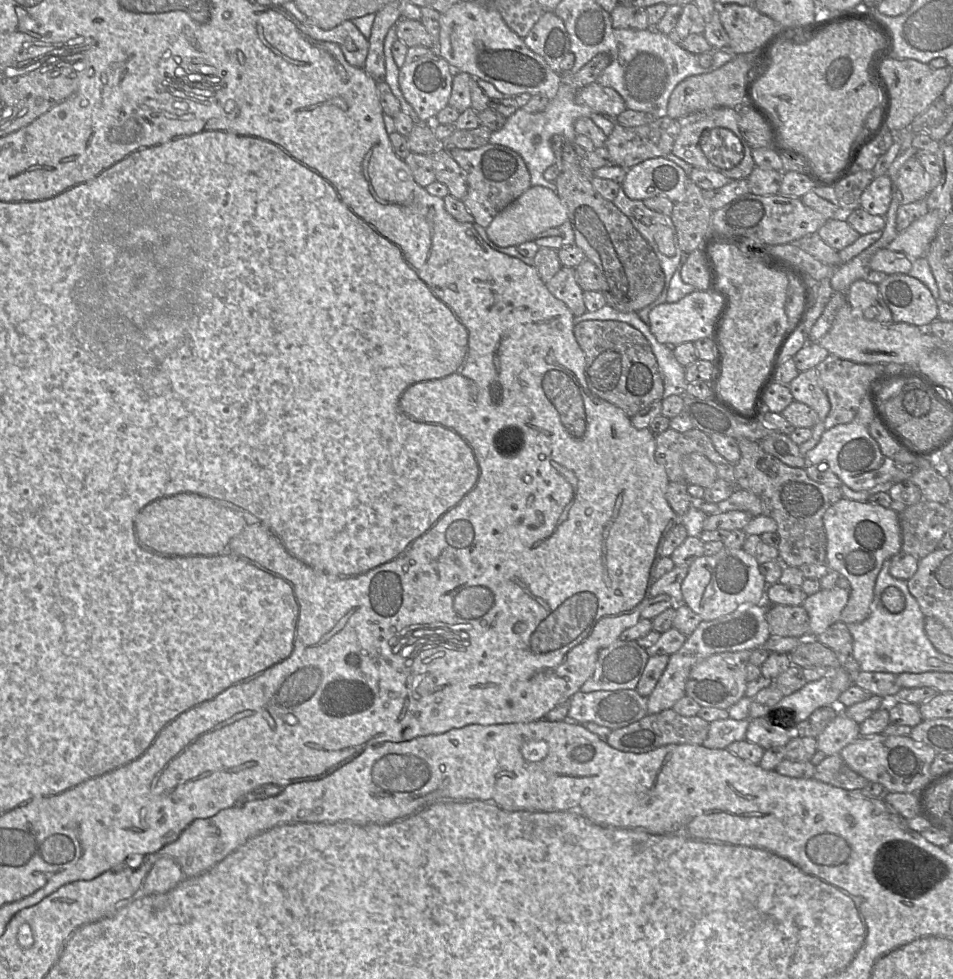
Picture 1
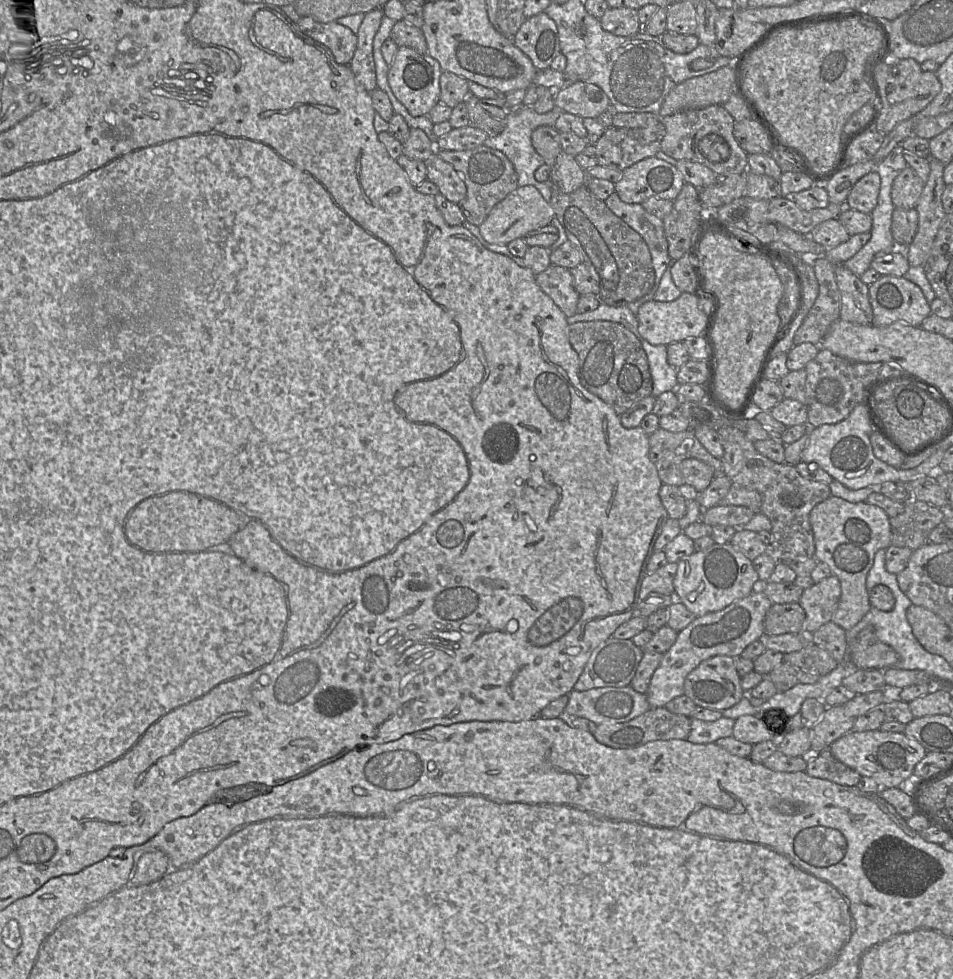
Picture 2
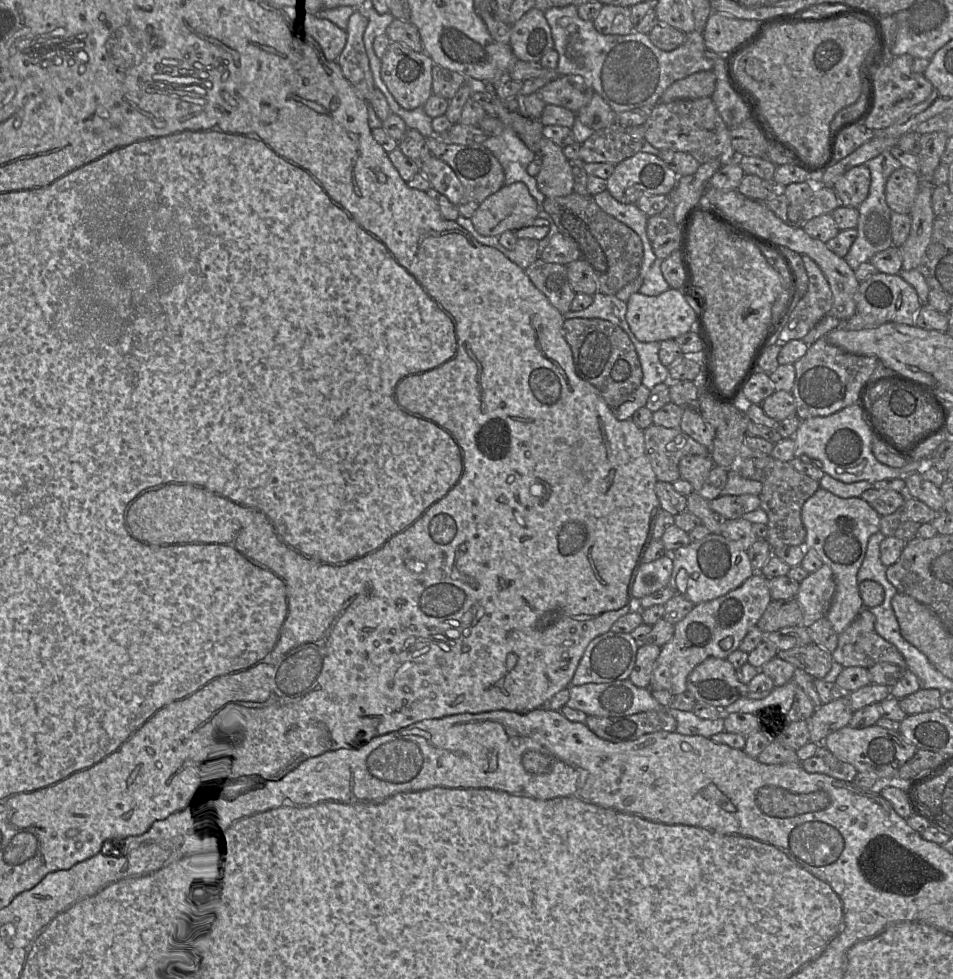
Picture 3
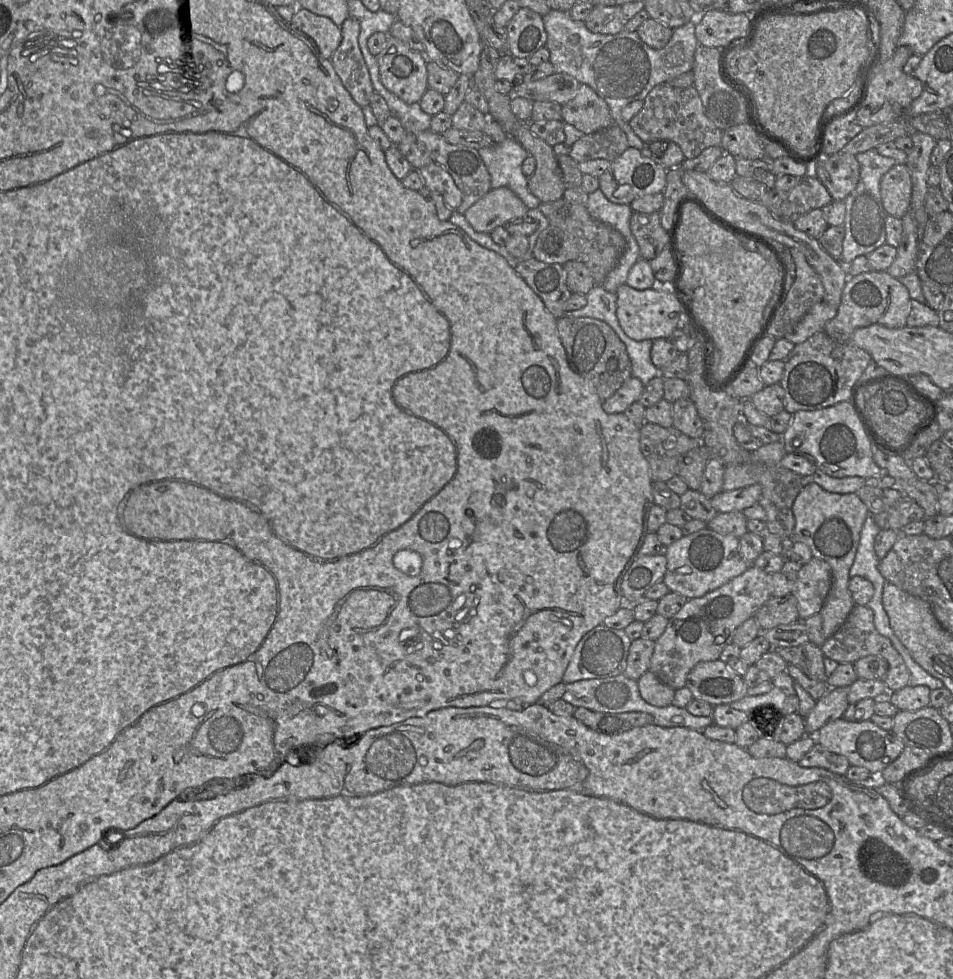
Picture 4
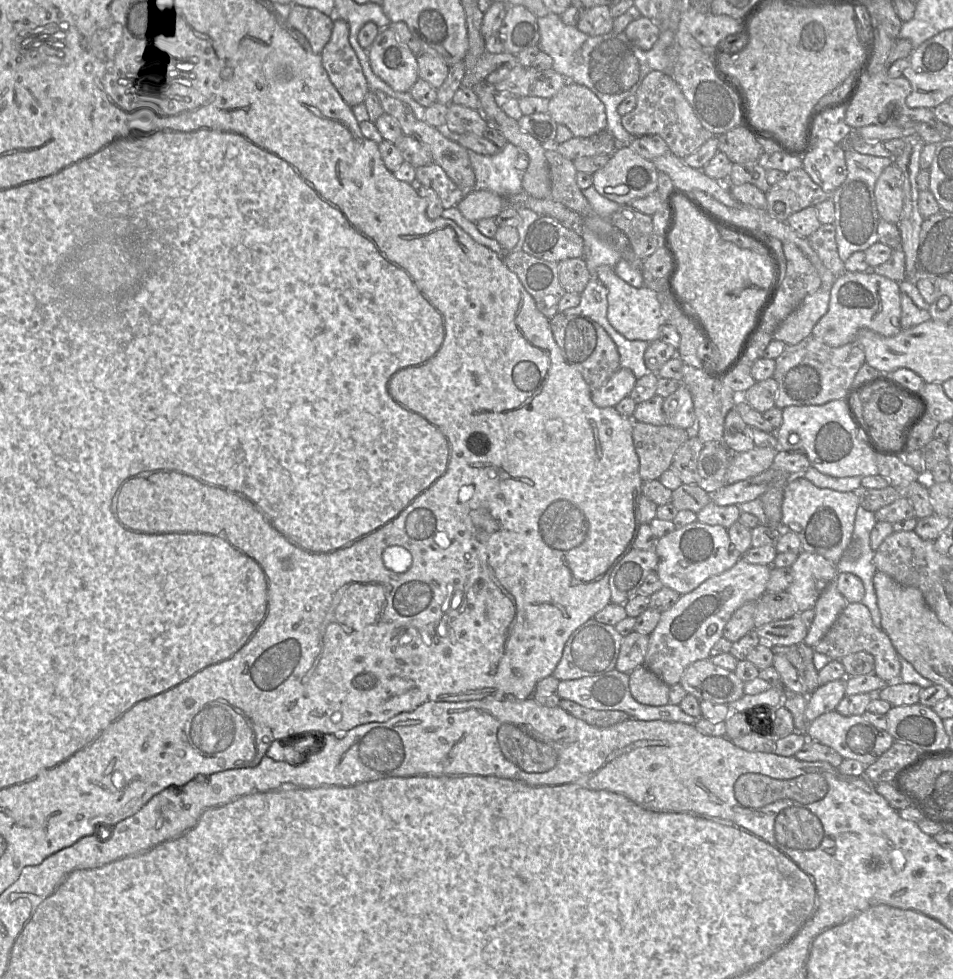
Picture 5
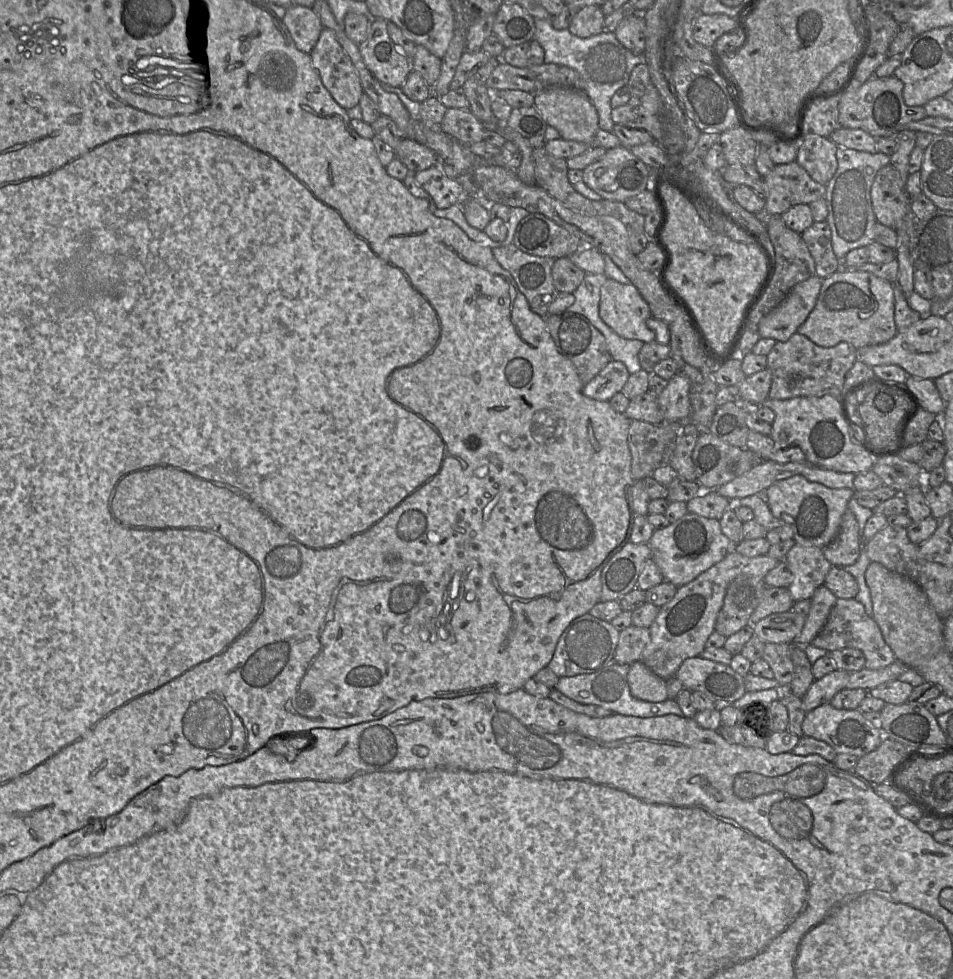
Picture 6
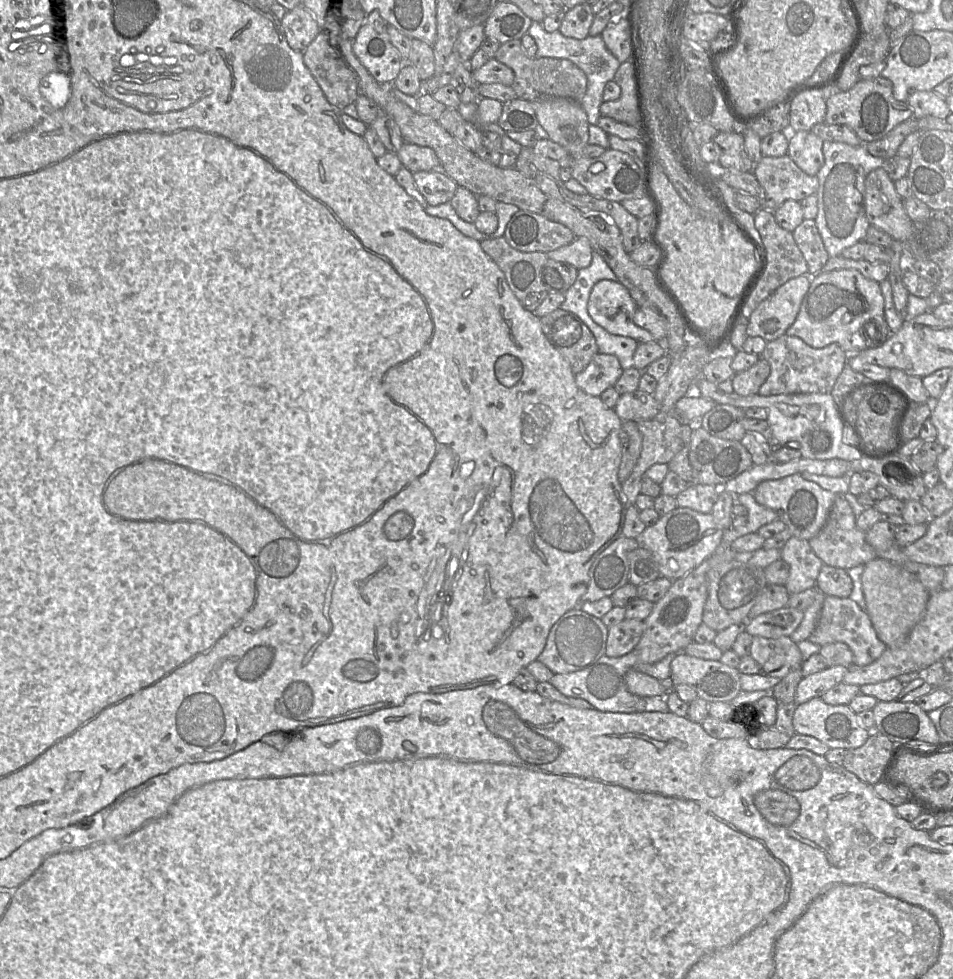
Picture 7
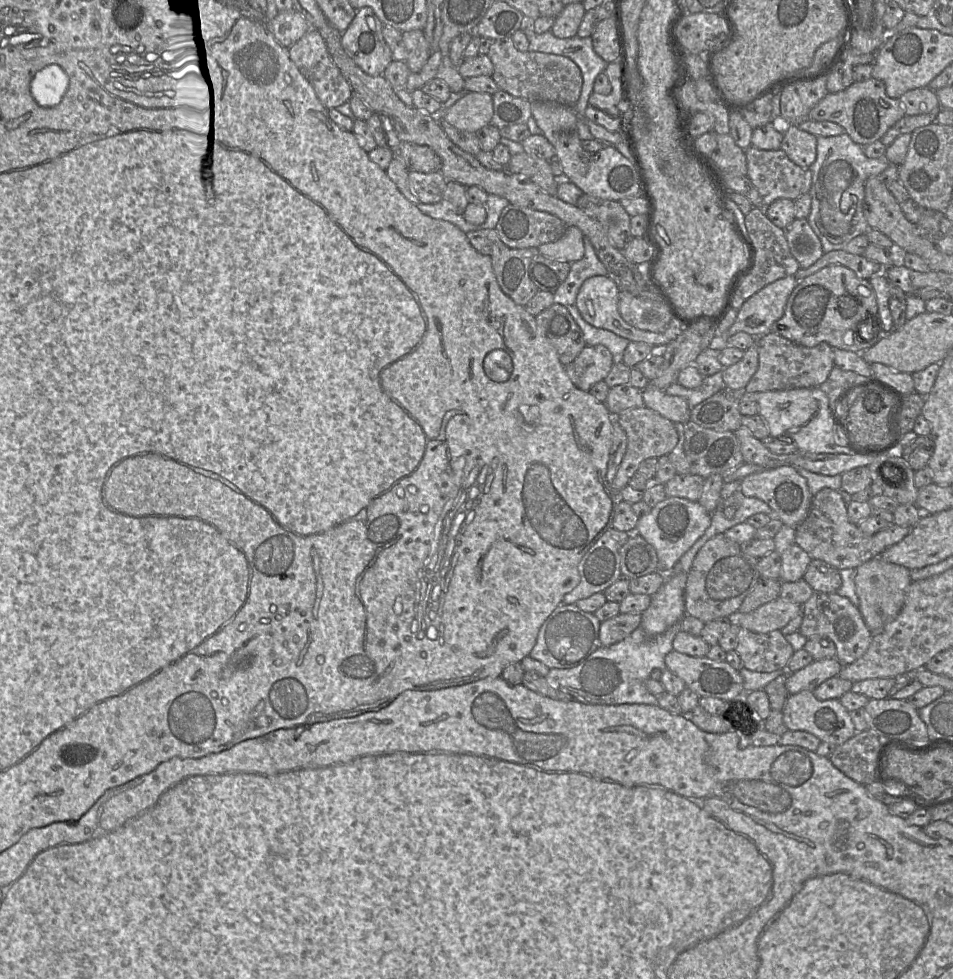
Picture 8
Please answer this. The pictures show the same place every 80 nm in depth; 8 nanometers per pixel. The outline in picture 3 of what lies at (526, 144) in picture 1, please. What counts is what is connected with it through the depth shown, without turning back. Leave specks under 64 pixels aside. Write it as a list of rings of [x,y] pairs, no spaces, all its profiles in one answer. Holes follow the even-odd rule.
[[[505,127],[500,135],[488,137],[482,145],[501,163],[505,185],[516,182],[525,184],[541,207],[546,197],[539,191],[536,178],[527,173],[527,166],[536,158],[536,155],[519,136],[512,129]]]

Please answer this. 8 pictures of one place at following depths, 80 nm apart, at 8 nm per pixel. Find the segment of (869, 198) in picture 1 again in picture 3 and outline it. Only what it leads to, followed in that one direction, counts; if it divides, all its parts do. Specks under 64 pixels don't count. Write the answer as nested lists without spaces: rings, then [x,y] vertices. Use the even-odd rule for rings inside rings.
[[[859,165],[848,170],[835,183],[835,191],[841,204],[852,208],[867,198],[871,183],[871,175],[866,165]]]

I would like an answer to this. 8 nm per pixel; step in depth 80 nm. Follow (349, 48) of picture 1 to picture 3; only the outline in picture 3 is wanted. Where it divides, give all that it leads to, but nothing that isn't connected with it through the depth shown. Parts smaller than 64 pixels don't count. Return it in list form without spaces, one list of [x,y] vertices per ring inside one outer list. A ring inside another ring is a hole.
[[[298,12],[291,25],[300,33],[314,39],[328,61],[337,61],[347,41],[345,30],[314,13]]]

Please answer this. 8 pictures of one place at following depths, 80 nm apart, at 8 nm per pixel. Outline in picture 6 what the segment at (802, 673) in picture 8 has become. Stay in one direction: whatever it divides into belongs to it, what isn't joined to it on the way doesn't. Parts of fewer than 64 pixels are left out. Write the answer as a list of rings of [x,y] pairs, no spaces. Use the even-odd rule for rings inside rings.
[[[836,669],[820,679],[814,680],[802,697],[802,706],[807,713],[814,708],[829,703],[833,696],[846,687],[850,672]]]

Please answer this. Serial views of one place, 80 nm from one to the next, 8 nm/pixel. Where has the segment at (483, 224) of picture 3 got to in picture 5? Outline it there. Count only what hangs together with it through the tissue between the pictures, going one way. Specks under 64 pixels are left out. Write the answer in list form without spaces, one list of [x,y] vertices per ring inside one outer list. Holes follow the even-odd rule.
[[[474,190],[466,194],[457,205],[462,215],[476,224],[484,218],[496,218],[508,205],[502,196],[484,190]]]

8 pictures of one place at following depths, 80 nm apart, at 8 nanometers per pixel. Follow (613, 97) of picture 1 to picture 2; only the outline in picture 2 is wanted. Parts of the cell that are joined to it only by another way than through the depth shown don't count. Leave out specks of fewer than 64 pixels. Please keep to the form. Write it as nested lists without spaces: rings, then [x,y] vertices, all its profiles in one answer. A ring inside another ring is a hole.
[[[576,81],[573,84],[554,90],[555,107],[582,118],[597,118],[612,110],[606,93],[597,85]]]

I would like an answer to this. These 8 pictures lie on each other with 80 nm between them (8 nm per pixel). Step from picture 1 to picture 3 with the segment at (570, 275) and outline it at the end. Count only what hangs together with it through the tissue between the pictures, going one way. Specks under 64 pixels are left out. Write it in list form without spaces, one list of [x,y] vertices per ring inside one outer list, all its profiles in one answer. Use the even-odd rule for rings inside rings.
[[[538,259],[524,270],[534,286],[554,308],[562,315],[570,312],[576,293],[569,283],[566,266]]]

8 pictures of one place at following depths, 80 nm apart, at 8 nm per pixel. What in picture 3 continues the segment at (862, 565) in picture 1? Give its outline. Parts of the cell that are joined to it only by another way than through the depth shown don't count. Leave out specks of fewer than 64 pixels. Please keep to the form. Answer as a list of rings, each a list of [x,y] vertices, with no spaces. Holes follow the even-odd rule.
[[[821,487],[801,508],[806,547],[813,549],[833,573],[836,590],[826,619],[837,634],[845,630],[864,608],[857,573],[864,560],[869,538],[880,531],[880,518],[862,498],[841,498]]]

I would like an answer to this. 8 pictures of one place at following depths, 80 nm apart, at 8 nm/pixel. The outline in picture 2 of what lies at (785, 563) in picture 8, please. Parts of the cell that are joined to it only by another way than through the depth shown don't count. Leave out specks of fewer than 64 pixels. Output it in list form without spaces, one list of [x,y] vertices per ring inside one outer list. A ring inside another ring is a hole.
[[[831,575],[811,587],[803,590],[799,604],[805,612],[804,629],[801,631],[803,637],[808,641],[808,636],[819,629],[822,625],[832,620],[841,595],[839,580]]]

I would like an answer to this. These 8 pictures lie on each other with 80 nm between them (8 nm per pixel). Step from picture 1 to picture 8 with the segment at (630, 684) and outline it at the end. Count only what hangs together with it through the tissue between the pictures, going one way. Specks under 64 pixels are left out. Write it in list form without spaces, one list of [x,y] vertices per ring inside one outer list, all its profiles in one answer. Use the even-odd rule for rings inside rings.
[[[561,604],[542,624],[529,657],[540,661],[549,669],[574,667],[601,646],[600,624],[594,614],[579,609],[575,604]]]

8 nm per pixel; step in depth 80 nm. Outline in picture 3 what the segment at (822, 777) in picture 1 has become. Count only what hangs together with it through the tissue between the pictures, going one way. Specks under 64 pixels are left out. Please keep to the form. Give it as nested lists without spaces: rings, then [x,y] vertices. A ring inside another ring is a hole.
[[[819,746],[812,757],[800,762],[800,766],[808,773],[821,773],[850,783],[858,773],[851,764],[839,760],[824,746]]]

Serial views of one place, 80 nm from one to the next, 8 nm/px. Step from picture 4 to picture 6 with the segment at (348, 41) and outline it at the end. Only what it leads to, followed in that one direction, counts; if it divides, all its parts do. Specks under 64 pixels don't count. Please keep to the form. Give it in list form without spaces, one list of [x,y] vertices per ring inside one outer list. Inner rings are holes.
[[[323,28],[310,56],[333,99],[346,110],[358,105],[364,93],[360,78],[333,30]]]

